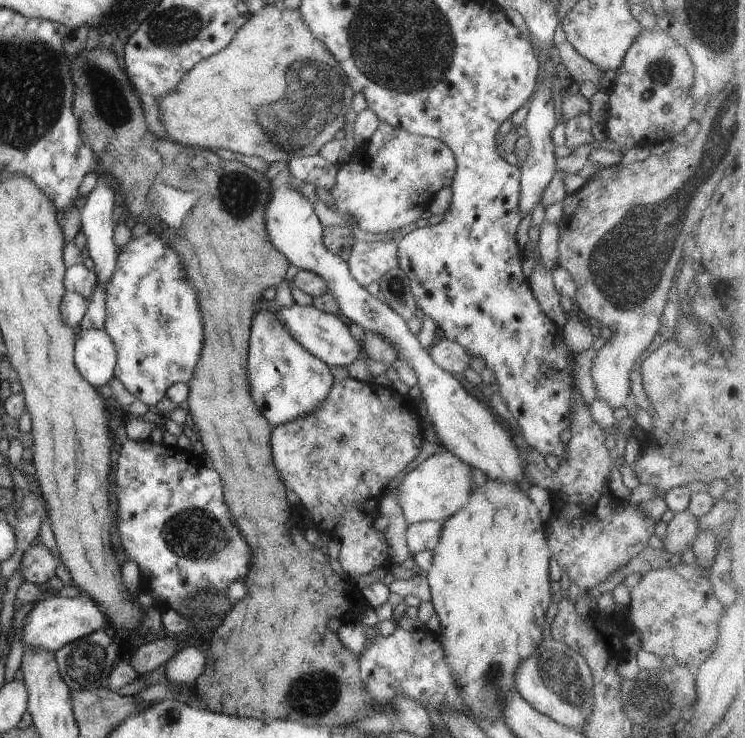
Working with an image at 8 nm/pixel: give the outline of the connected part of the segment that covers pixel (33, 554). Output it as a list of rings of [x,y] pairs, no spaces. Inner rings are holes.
[[[43,544],[27,547],[19,566],[23,573],[23,582],[35,585],[47,582],[54,575],[55,563],[55,558]]]

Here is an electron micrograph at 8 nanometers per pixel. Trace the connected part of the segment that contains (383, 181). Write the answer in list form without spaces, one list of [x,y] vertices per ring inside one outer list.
[[[381,121],[366,142],[354,149],[348,161],[339,165],[335,173],[335,182],[329,190],[333,204],[328,208],[343,216],[349,214],[356,226],[371,234],[395,231],[420,218],[435,192],[450,186],[455,167],[454,154],[444,142],[433,137],[414,135],[403,129],[393,129]]]

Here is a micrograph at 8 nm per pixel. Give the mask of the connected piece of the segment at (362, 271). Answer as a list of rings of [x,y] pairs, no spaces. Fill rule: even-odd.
[[[356,240],[347,263],[350,275],[365,288],[397,266],[395,241],[365,242]]]

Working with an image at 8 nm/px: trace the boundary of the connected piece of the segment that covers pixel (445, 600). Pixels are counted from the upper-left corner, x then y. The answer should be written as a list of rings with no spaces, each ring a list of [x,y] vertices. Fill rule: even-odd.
[[[487,479],[483,488],[474,486],[468,496],[465,506],[462,506],[455,514],[444,520],[439,542],[435,545],[432,552],[432,559],[429,570],[425,572],[428,589],[430,592],[430,601],[434,608],[435,614],[439,618],[441,646],[444,652],[445,664],[451,669],[452,678],[456,686],[463,695],[466,696],[468,710],[473,717],[478,719],[492,719],[493,721],[502,722],[503,709],[502,705],[508,696],[507,693],[515,690],[514,674],[520,662],[523,662],[533,652],[537,645],[543,641],[541,632],[545,626],[545,612],[551,601],[549,593],[549,572],[547,572],[547,560],[549,560],[549,550],[545,542],[545,534],[541,528],[541,518],[537,512],[536,506],[527,496],[526,490],[521,486],[512,483],[500,483],[493,479]]]

